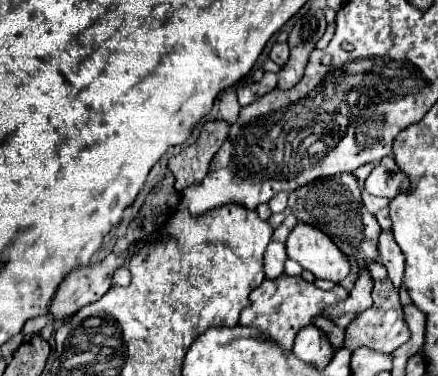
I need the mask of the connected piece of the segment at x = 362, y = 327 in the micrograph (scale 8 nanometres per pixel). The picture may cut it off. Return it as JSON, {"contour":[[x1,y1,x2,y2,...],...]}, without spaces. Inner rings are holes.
{"contour":[[391,279,385,281,375,281,373,287,373,307,363,311,361,315,355,317,355,321,351,323,351,327,345,329,345,341,343,341,343,349,347,351,355,351,359,347,369,347,377,353,393,353,397,347,401,347,401,343,409,341,409,329,407,323,403,319,403,307,399,303,399,295,395,293]]}

